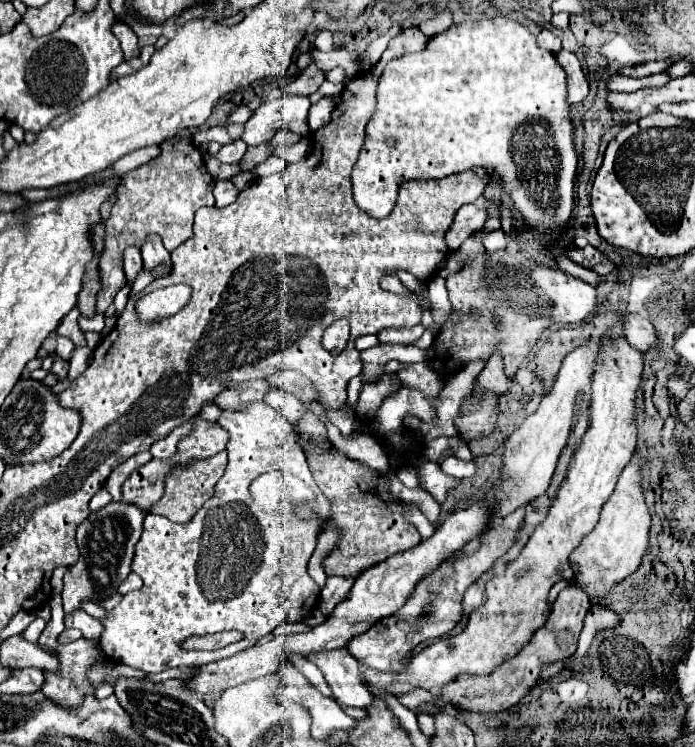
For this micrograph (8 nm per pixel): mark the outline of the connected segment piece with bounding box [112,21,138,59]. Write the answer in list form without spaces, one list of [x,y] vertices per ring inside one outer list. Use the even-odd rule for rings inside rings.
[[[122,21],[114,23],[112,33],[118,35],[118,41],[120,41],[120,47],[122,47],[122,51],[124,51],[124,57],[126,57],[126,59],[134,57],[134,53],[136,53],[136,49],[138,49],[138,37],[136,37],[136,33],[134,33],[126,23],[122,23]]]

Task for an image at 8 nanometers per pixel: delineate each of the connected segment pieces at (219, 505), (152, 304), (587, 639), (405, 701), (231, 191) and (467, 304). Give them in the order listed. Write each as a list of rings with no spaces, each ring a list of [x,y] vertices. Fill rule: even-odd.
[[[254,401],[246,403],[242,411],[224,409],[222,415],[216,419],[216,425],[220,425],[228,433],[228,467],[222,479],[216,483],[214,495],[188,523],[172,523],[170,519],[152,513],[146,515],[144,533],[138,541],[136,555],[130,565],[130,569],[142,577],[144,585],[138,591],[126,593],[122,601],[114,609],[110,609],[104,619],[100,619],[102,635],[98,643],[104,653],[104,659],[112,659],[116,663],[140,669],[144,673],[160,673],[184,665],[202,665],[252,647],[260,637],[272,633],[278,625],[296,623],[302,619],[302,615],[310,613],[316,607],[320,589],[306,569],[310,555],[316,549],[318,530],[322,526],[317,514],[320,513],[322,519],[326,519],[330,505],[328,499],[318,491],[318,485],[314,483],[306,457],[296,445],[290,423],[266,403]],[[299,505],[314,511],[317,519],[309,522],[317,521],[318,527],[314,527],[314,523],[306,525],[306,521],[300,521],[299,518],[292,519],[293,507]],[[230,629],[242,631],[246,639],[220,651],[182,649],[182,641],[186,641],[192,635],[204,637],[210,633]]]
[[[170,285],[158,291],[152,291],[138,299],[136,315],[142,323],[156,323],[170,315],[176,315],[190,301],[188,285]]]
[[[597,606],[591,609],[584,619],[583,629],[579,636],[577,650],[568,661],[574,663],[576,658],[583,658],[587,654],[590,643],[600,631],[616,627],[620,623],[619,616],[613,611]]]
[[[416,688],[410,691],[410,693],[400,695],[400,697],[398,697],[398,700],[402,705],[407,707],[415,714],[419,713],[419,706],[425,702],[437,702],[440,708],[438,712],[444,712],[445,704],[441,701],[437,701],[436,697],[434,697],[429,691],[426,691],[424,689]]]
[[[216,181],[214,197],[216,197],[216,207],[228,207],[230,203],[236,201],[238,191],[232,185],[232,181]]]
[[[500,249],[496,253],[484,251],[476,255],[462,267],[462,271],[446,277],[446,287],[454,313],[426,349],[426,363],[440,377],[462,371],[462,367],[470,361],[480,359],[486,363],[492,353],[500,353],[504,359],[504,373],[508,381],[512,381],[524,357],[530,353],[534,341],[538,341],[544,329],[548,329],[552,323],[580,323],[582,317],[590,317],[596,309],[596,289],[592,285],[566,275],[562,269],[552,269],[534,259],[528,259],[520,249],[516,253]],[[494,319],[500,321],[498,329],[494,327]]]

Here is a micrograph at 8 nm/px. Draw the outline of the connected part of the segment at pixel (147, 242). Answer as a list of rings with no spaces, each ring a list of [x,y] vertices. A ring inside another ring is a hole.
[[[152,233],[152,235],[148,235],[144,239],[140,251],[142,251],[144,267],[148,267],[148,269],[152,269],[152,267],[156,267],[160,263],[168,263],[170,261],[170,253],[166,251],[166,247],[162,245],[160,235],[156,235],[156,233]]]

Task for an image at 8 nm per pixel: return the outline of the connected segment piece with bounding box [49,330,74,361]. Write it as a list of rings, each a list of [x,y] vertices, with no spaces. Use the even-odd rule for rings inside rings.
[[[56,330],[50,333],[49,336],[52,336],[54,338],[54,341],[56,341],[56,355],[58,357],[62,357],[64,361],[70,361],[70,357],[72,357],[72,351],[74,351],[74,343],[70,341],[70,339],[66,339],[66,337],[60,337],[58,333],[56,333]]]

